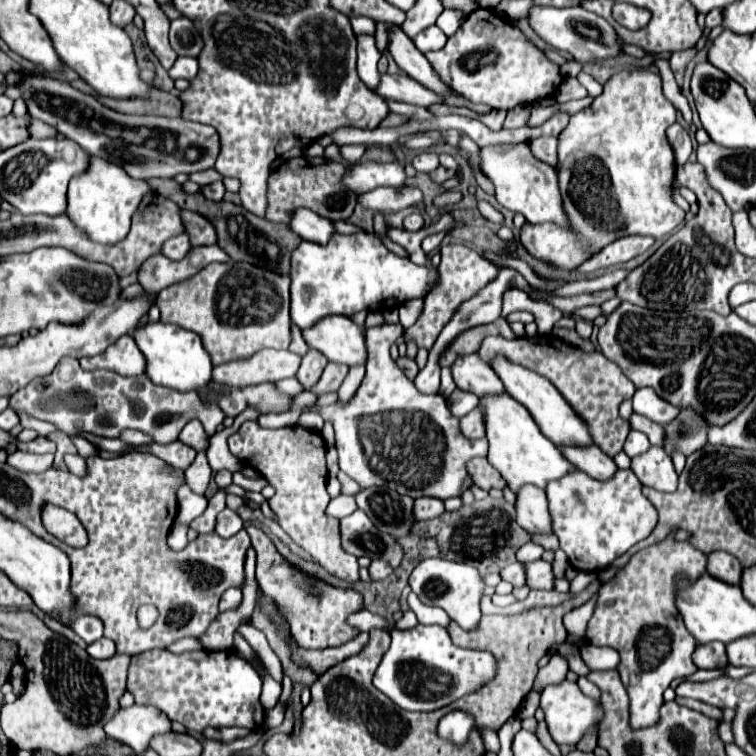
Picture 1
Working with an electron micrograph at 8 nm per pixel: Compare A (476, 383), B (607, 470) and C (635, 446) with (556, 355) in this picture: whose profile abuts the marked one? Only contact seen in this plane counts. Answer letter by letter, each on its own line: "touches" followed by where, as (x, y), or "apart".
A: touches (481, 358)
B: touches (604, 451)
C: touches (625, 440)

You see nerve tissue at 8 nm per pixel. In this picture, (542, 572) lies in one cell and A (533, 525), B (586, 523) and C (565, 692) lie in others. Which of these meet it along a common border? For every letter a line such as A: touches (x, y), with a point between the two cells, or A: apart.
A: apart
B: apart
C: apart

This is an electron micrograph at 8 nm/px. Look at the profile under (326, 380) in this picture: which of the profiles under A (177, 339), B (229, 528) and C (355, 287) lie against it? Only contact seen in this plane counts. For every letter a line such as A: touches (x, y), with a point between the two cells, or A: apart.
A: apart
B: apart
C: apart

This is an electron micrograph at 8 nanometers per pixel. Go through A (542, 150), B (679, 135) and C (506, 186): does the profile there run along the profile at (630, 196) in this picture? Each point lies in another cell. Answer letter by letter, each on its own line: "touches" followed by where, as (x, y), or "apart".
A: touches (557, 152)
B: touches (671, 144)
C: touches (563, 209)

